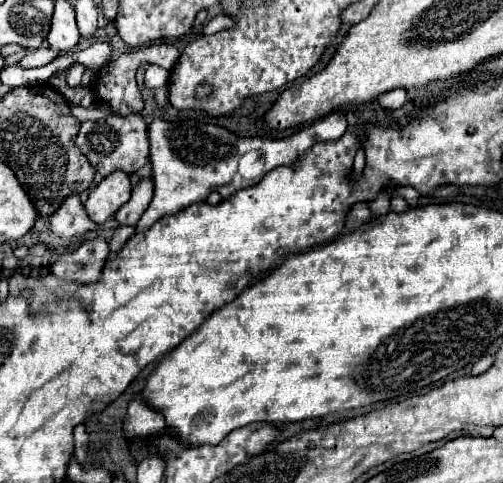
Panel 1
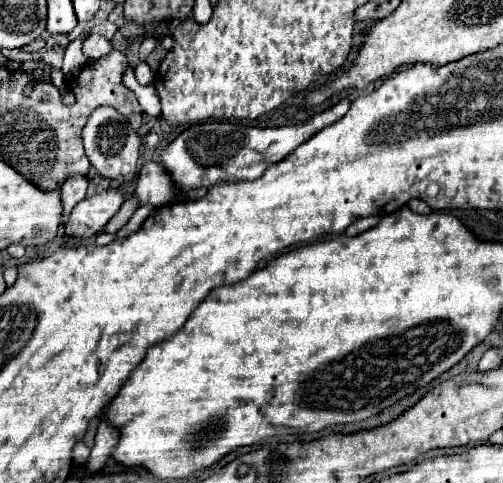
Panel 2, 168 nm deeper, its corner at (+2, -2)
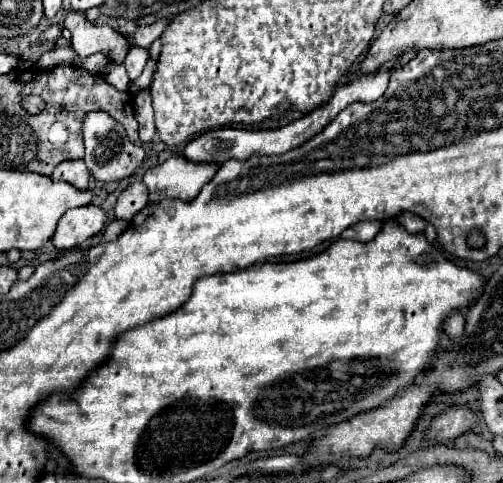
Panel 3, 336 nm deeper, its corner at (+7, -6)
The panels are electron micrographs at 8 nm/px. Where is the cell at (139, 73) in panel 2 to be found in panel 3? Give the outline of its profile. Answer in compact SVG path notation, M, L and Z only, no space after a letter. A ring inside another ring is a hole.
M132 47L132 49L130 49L130 53L128 53L126 61L124 61L124 67L126 67L128 77L130 77L132 81L140 77L140 73L142 73L146 61L148 61L146 49L142 49L142 47Z

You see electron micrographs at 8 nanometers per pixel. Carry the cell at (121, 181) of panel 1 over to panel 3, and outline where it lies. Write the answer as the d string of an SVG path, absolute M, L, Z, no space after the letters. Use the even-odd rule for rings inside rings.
M84 205L70 209L58 223L52 243L60 251L78 247L86 239L98 235L106 225L106 211L98 205Z

